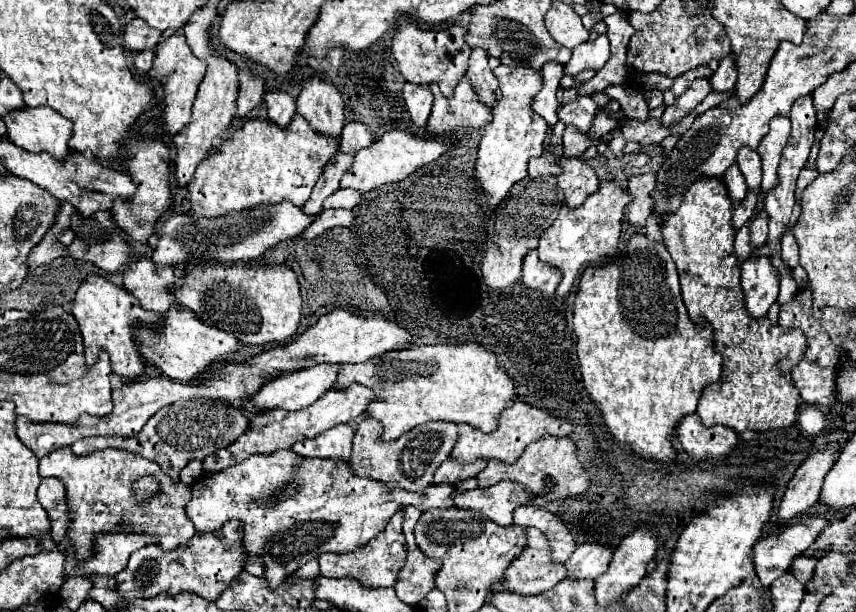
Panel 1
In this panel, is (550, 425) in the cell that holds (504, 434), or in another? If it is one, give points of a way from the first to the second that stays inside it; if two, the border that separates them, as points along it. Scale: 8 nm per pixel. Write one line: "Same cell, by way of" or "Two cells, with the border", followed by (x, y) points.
Same cell, by way of (504, 424)

